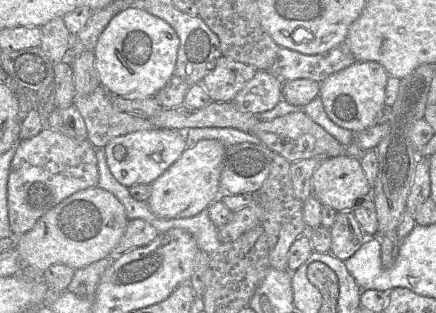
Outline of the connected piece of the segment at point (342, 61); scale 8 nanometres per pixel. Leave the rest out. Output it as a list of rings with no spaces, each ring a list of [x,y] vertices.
[[[346,41],[316,55],[305,55],[280,47],[273,72],[282,81],[306,78],[321,83],[330,75],[355,62],[356,59]]]

